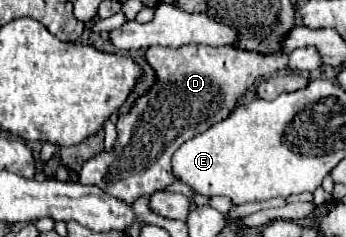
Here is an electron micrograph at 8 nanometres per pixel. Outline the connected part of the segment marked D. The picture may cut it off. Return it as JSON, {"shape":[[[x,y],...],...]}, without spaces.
{"shape":[[[185,44],[183,48],[167,48],[167,46],[151,46],[145,54],[147,62],[157,72],[157,84],[151,88],[149,94],[137,100],[133,110],[119,118],[117,122],[117,142],[113,152],[101,152],[87,160],[79,172],[81,184],[99,186],[103,192],[123,200],[125,204],[133,204],[133,200],[141,194],[153,194],[163,190],[167,184],[175,182],[171,172],[171,156],[175,150],[189,138],[199,132],[205,132],[211,124],[227,118],[235,108],[239,96],[243,96],[257,78],[269,76],[275,72],[287,70],[289,56],[275,54],[275,56],[261,56],[255,52],[243,52],[233,46],[205,46],[205,44]]]}

